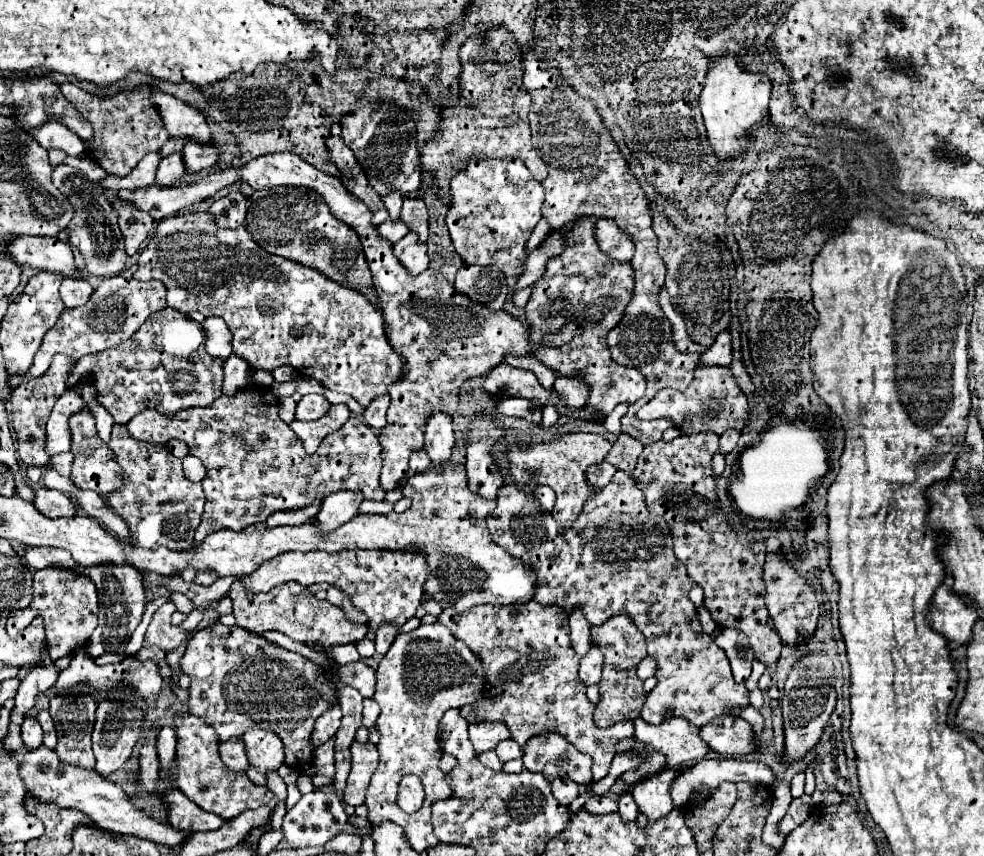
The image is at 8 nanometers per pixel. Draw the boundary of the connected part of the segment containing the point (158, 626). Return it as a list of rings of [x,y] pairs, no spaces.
[[[171,601],[163,603],[155,611],[155,615],[153,615],[153,619],[147,627],[143,647],[153,647],[155,645],[155,647],[161,647],[169,653],[169,651],[177,649],[187,639],[189,631],[183,631],[183,629],[171,625],[171,615],[173,613],[175,613],[175,605]]]

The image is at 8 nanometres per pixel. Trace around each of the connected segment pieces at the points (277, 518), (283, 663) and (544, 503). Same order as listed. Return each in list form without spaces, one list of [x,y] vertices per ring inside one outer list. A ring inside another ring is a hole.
[[[313,503],[313,507],[305,507],[301,511],[279,511],[279,513],[273,513],[265,521],[265,529],[275,529],[275,527],[281,527],[281,525],[299,527],[299,525],[307,523],[317,513],[317,507],[321,507],[321,503]]]
[[[215,623],[195,631],[187,641],[181,669],[191,677],[189,715],[209,723],[217,731],[219,741],[241,737],[253,727],[275,731],[285,745],[285,765],[299,773],[309,769],[313,759],[313,725],[329,703],[337,699],[335,689],[329,689],[325,679],[317,677],[317,671],[333,673],[331,665],[317,665],[243,627]]]
[[[537,485],[535,491],[533,491],[533,495],[535,495],[535,499],[539,501],[539,505],[541,505],[541,509],[545,513],[549,513],[553,509],[553,505],[555,505],[555,491],[551,487]]]

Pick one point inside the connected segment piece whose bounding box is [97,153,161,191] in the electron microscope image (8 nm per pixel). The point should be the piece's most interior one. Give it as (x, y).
(142, 176)

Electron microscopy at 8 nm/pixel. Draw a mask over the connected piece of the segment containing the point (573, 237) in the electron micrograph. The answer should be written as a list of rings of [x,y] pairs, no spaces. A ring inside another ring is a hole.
[[[581,217],[569,229],[559,229],[565,241],[561,255],[549,259],[543,277],[531,285],[531,297],[525,305],[529,341],[535,351],[533,357],[545,367],[553,369],[557,377],[577,377],[587,389],[589,397],[583,409],[591,411],[599,419],[605,419],[617,405],[633,405],[645,393],[645,377],[635,367],[623,367],[611,359],[605,335],[619,323],[629,303],[629,287],[633,287],[633,269],[629,263],[613,263],[597,251],[593,239],[595,217]],[[571,321],[583,325],[583,333],[575,335],[561,347],[543,345],[545,335],[559,333],[559,329]]]

